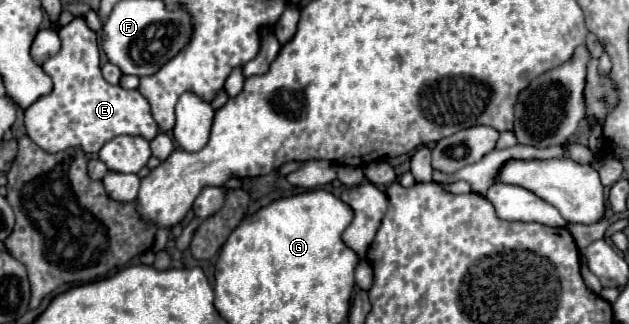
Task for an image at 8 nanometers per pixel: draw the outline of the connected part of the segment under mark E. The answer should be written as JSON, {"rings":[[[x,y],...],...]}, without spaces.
{"rings":[[[76,17],[70,25],[62,27],[58,35],[62,49],[42,65],[44,73],[52,79],[54,89],[24,111],[28,137],[48,153],[58,153],[68,147],[78,147],[84,153],[98,153],[118,135],[152,141],[158,135],[158,125],[150,115],[148,101],[138,91],[126,91],[120,85],[104,81],[96,33],[88,29],[84,17]]]}

